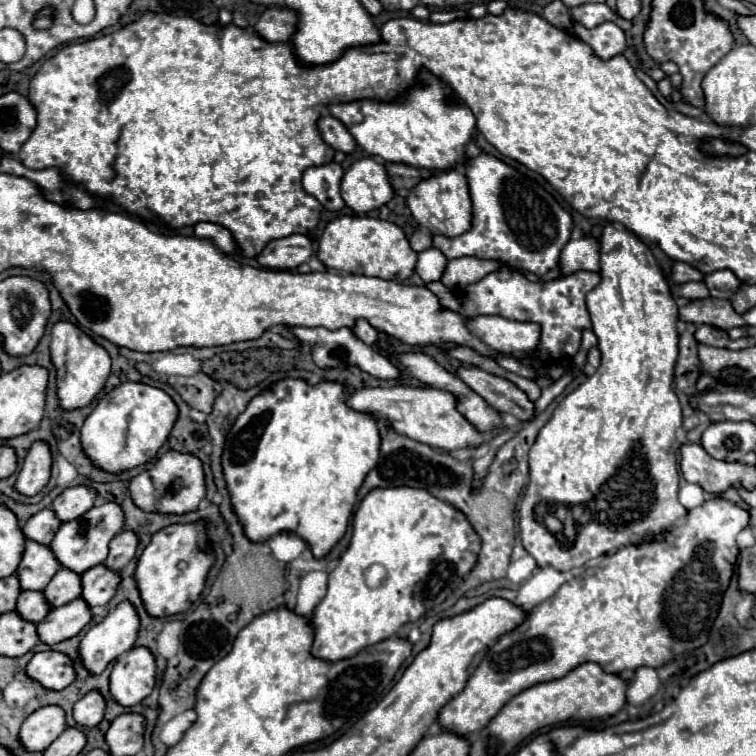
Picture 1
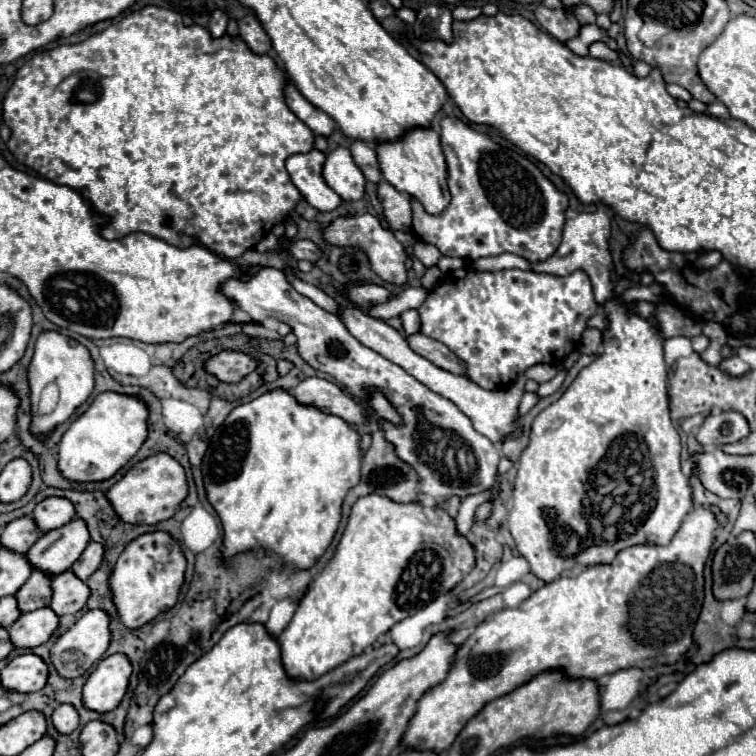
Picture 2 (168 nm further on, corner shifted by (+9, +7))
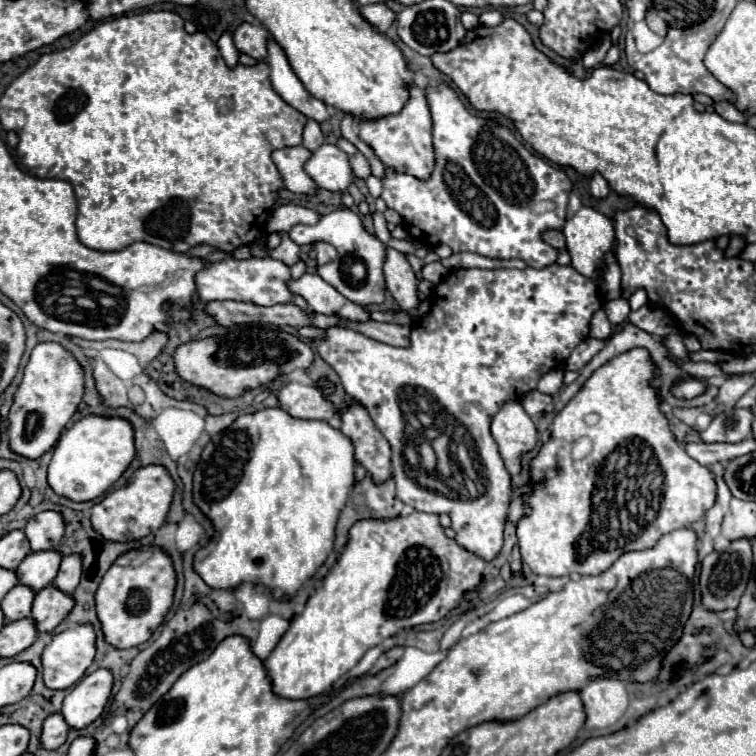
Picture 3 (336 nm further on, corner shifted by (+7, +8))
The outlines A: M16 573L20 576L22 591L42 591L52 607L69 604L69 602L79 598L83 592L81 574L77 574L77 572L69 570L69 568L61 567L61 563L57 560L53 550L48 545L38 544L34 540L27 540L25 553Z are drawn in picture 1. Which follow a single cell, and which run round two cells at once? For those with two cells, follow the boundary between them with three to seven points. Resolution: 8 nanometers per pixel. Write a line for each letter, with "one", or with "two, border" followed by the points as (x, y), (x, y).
A: two, border (62, 567), (44, 586), (43, 590)

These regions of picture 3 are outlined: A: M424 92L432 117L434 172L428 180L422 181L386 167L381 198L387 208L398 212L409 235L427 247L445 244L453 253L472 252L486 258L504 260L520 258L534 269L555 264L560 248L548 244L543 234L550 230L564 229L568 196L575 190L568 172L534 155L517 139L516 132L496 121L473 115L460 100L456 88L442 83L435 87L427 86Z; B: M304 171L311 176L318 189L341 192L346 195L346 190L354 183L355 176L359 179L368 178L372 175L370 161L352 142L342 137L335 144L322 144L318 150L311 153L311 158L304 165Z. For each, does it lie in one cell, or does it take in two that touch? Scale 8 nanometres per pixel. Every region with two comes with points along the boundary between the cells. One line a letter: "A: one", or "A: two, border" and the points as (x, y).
A: one
B: two, border (336, 145), (346, 154), (354, 176)

